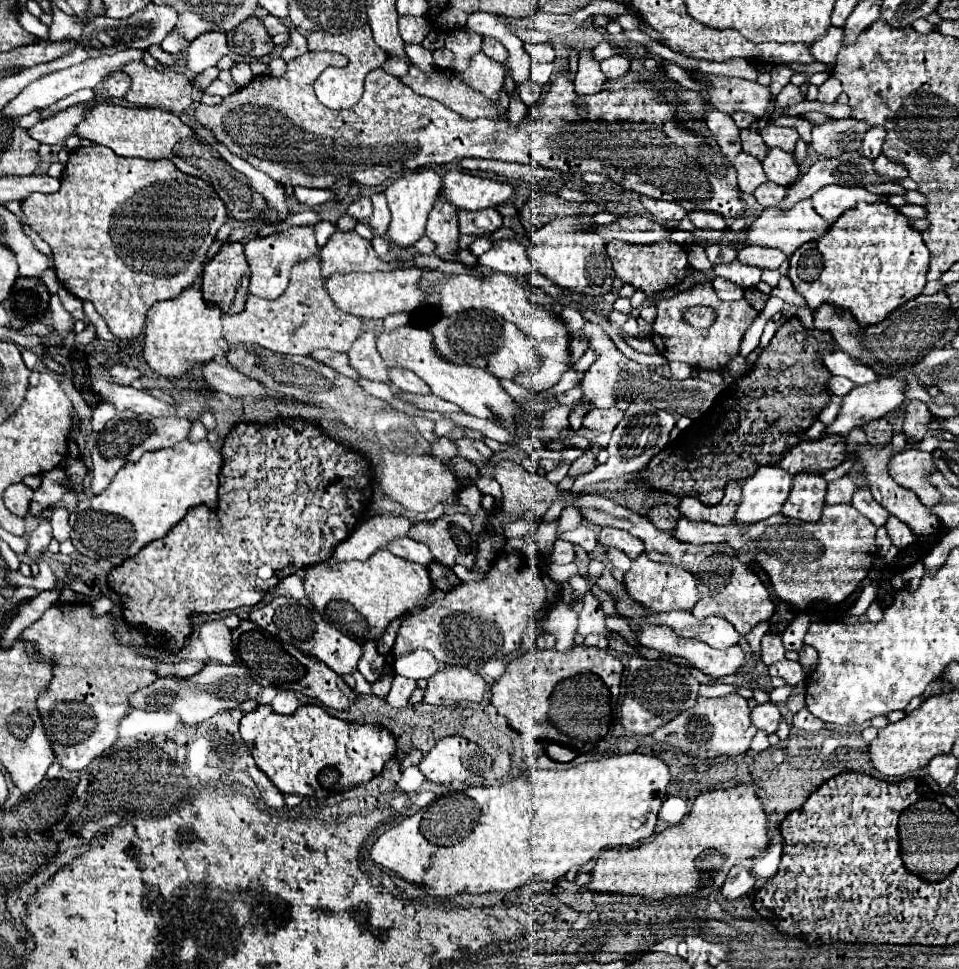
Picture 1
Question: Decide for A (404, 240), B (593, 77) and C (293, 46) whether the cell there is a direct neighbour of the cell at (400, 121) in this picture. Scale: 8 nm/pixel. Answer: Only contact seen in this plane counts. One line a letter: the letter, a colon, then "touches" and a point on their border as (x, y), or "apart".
A: touches (411, 170)
B: touches (575, 96)
C: touches (294, 58)

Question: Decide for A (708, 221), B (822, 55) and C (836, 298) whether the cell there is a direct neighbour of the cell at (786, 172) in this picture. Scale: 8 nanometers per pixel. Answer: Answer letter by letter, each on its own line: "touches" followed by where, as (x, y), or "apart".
A: apart
B: apart
C: apart

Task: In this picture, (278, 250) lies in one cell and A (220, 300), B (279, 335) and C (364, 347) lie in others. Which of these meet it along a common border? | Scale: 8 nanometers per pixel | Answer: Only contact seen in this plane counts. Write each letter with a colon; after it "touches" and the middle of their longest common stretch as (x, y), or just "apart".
A: touches (248, 268)
B: touches (288, 283)
C: apart

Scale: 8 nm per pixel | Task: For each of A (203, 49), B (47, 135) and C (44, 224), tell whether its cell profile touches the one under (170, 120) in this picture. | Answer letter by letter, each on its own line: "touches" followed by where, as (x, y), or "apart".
A: apart
B: touches (81, 120)
C: touches (174, 166)

